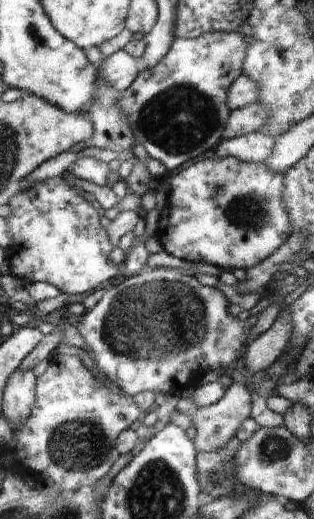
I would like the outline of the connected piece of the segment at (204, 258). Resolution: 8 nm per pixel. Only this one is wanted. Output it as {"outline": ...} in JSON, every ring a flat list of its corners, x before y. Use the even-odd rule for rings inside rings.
{"outline":[[208,154,168,181,167,204,159,215,155,236,163,250,172,256,192,263,215,265,227,272,247,270,279,249,291,234,291,224,281,199,283,174,269,171,263,163,239,161,233,157,217,159]]}

